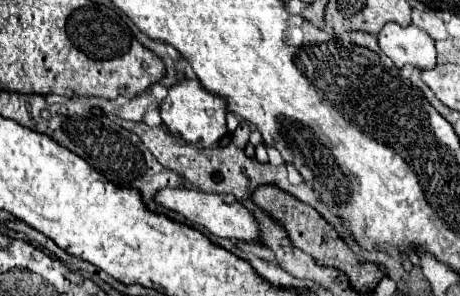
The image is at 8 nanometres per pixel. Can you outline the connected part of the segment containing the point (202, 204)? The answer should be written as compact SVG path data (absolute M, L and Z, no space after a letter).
M165 187L159 189L153 195L153 201L165 209L171 209L179 215L183 215L185 219L205 227L209 233L217 235L217 237L227 237L227 239L243 239L243 241L257 241L259 237L259 229L257 223L251 215L249 209L245 209L233 195L221 195L221 193L205 193L199 189L187 189L187 187Z

